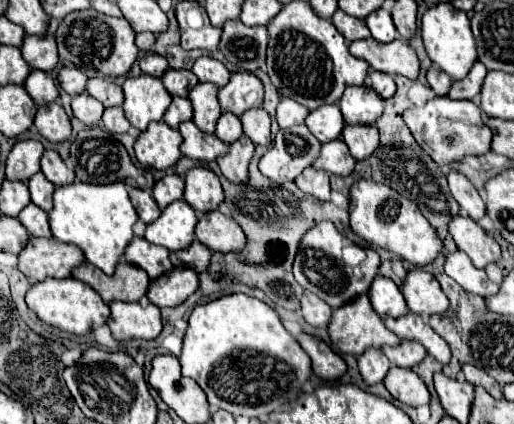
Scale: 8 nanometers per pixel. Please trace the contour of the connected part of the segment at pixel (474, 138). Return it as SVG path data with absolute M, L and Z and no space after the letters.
M434 97L424 107L414 107L404 113L404 123L414 135L416 143L432 157L432 161L442 167L450 163L460 163L466 155L490 153L492 131L484 123L482 109L472 101L454 101L450 97Z

